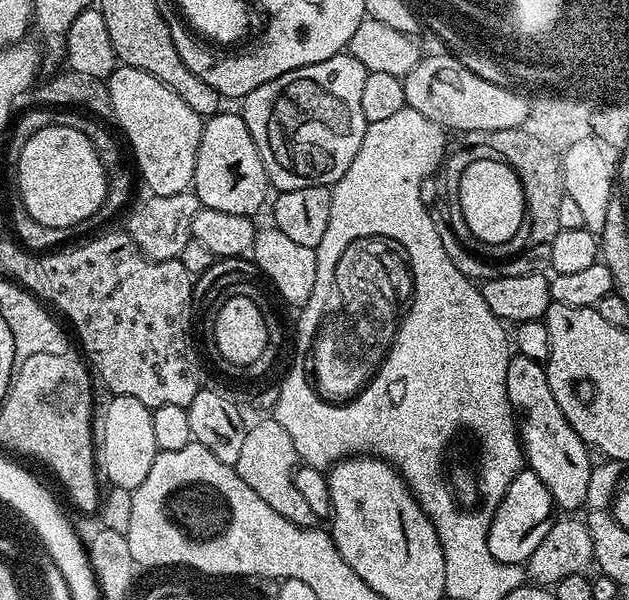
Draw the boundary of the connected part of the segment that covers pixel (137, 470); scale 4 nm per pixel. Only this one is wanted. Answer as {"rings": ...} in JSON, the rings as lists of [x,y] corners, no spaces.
{"rings":[[[111,396],[108,401],[103,413],[100,416],[98,413],[93,420],[95,467],[111,488],[133,490],[145,482],[145,474],[149,474],[149,466],[153,466],[155,461],[157,449],[153,438],[152,409],[128,396]]]}

